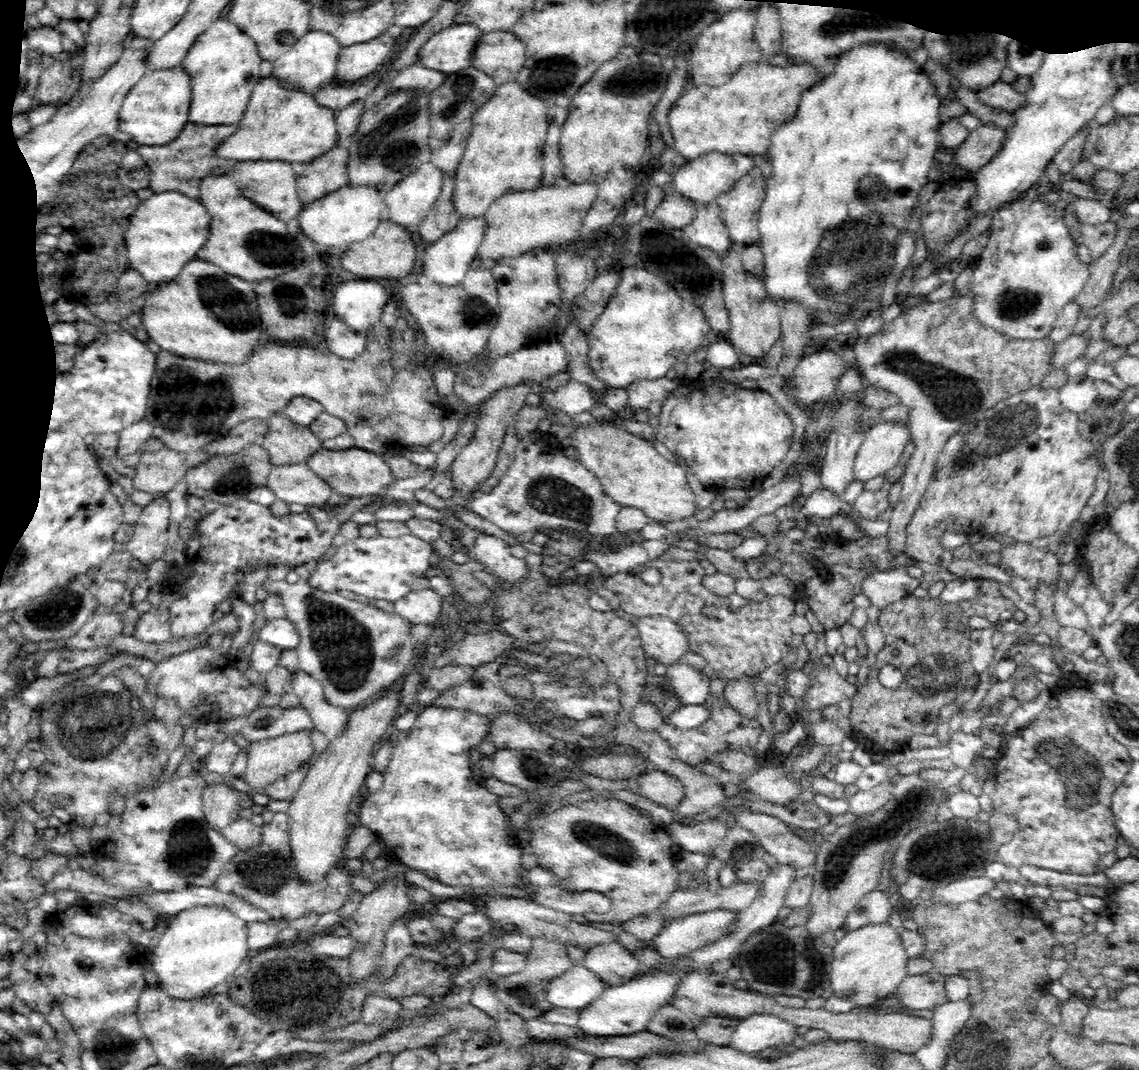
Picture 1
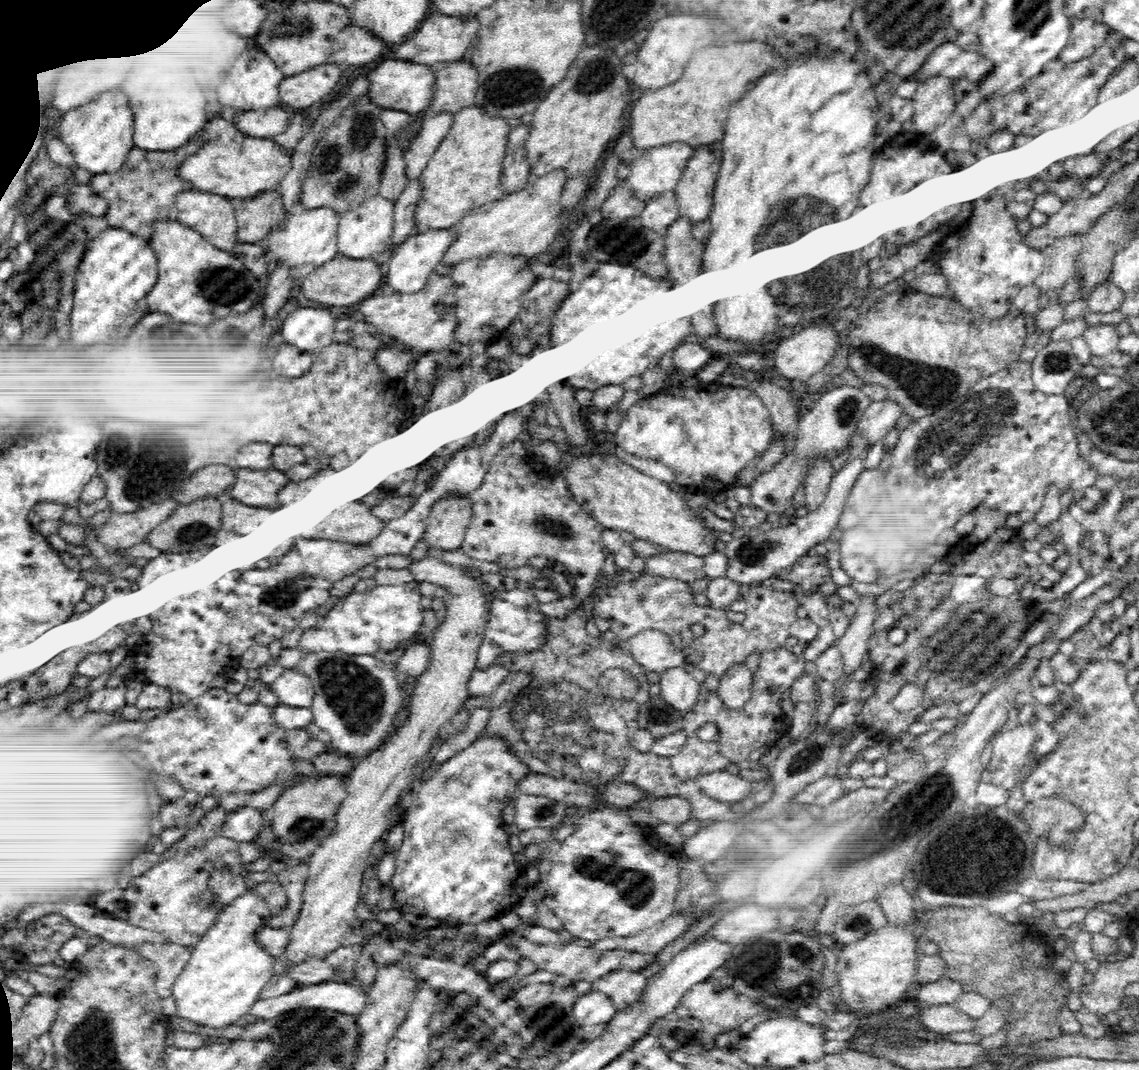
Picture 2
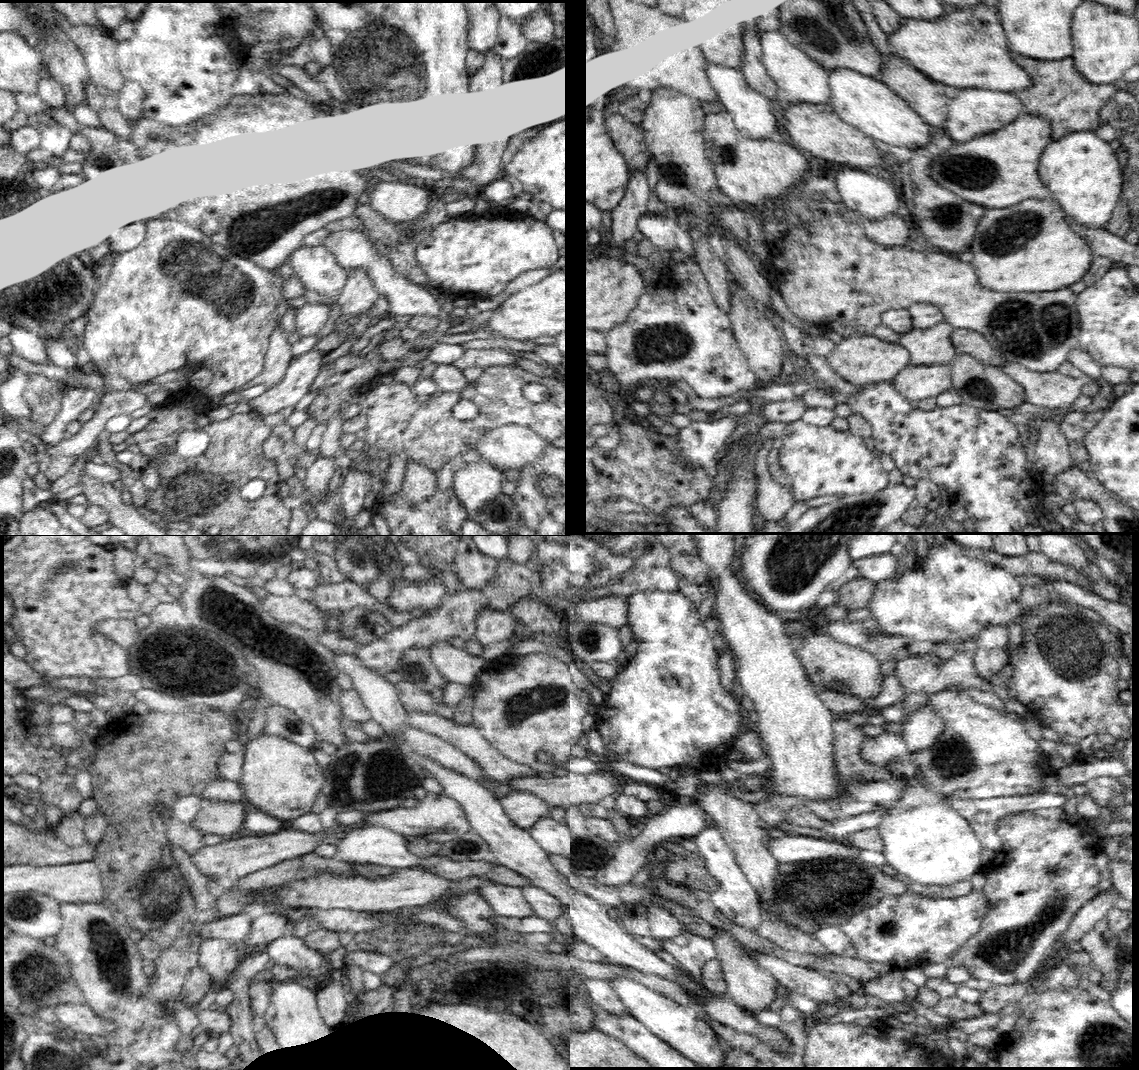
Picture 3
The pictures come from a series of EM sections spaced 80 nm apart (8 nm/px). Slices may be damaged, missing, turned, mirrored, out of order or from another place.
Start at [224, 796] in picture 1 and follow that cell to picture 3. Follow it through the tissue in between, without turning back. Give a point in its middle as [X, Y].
[923, 727]

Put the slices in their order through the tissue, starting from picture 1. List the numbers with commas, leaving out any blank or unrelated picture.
1, 3, 2

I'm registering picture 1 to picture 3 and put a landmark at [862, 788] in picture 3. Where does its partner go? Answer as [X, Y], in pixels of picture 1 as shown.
[262, 883]

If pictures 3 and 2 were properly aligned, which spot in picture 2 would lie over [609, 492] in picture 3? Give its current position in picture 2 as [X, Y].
[583, 677]

